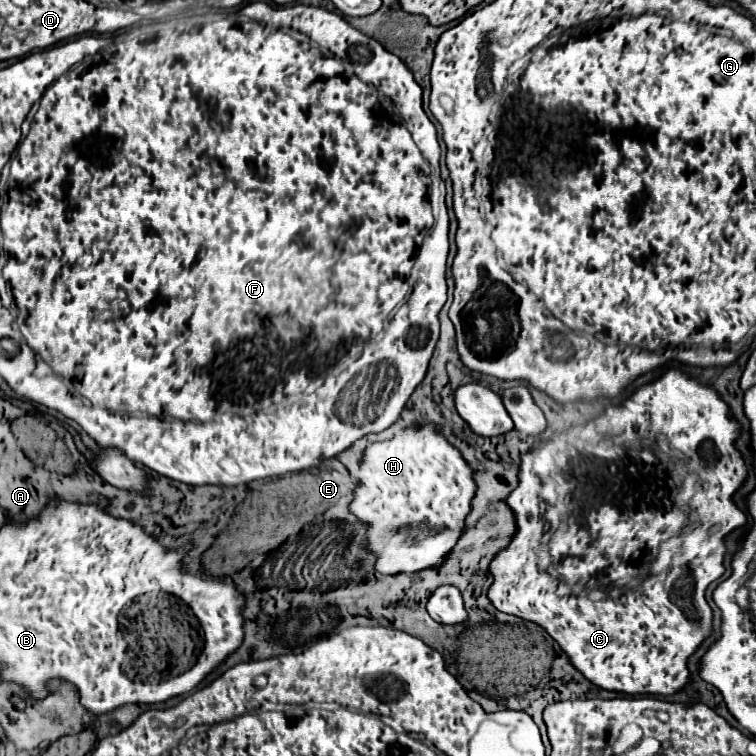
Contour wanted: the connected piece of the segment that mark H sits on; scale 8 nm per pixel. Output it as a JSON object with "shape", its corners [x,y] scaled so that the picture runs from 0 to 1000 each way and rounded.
{"shape":[[[563,557],[548,560],[526,570],[519,581],[487,586],[476,607],[474,639],[466,649],[468,655],[460,676],[479,694],[484,694],[481,726],[495,734],[495,755],[503,761],[526,761],[577,753],[590,742],[590,737],[606,718],[603,710],[614,705],[614,687],[619,684],[624,660],[630,655],[630,636],[627,618],[611,604],[611,599],[601,589],[595,589],[595,583],[587,578],[577,560]]]}

